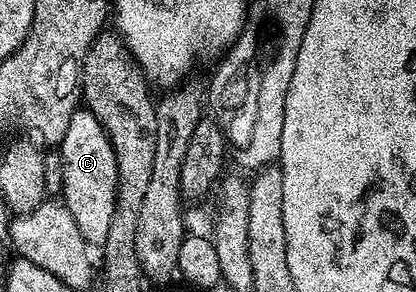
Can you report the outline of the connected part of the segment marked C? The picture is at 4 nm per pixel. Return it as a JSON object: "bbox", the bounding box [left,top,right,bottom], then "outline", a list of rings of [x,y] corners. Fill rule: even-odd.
{"bbox":[61,107,117,246],"outline":[[[86,107],[75,110],[69,119],[69,131],[61,142],[63,158],[62,204],[67,206],[73,223],[87,240],[88,246],[102,246],[105,235],[109,235],[109,219],[113,219],[115,192],[117,191],[117,159],[111,141],[103,130],[103,124]]]}

